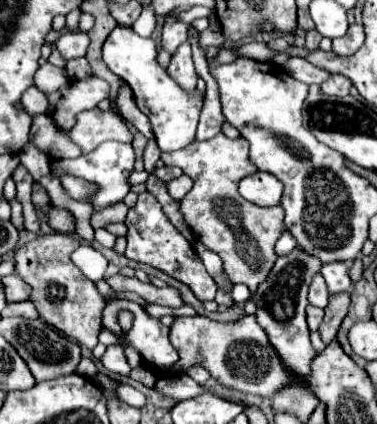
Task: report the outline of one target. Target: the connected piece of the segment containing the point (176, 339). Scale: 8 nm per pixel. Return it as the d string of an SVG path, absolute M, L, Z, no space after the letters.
M177 316L169 326L169 338L179 350L179 362L173 372L185 372L189 366L199 362L223 386L263 398L271 398L277 390L281 390L281 386L285 386L285 382L293 382L293 376L285 370L285 366L281 366L277 354L273 354L273 346L269 346L269 340L255 322L255 316L245 316L241 322L233 324L213 322L205 316Z

